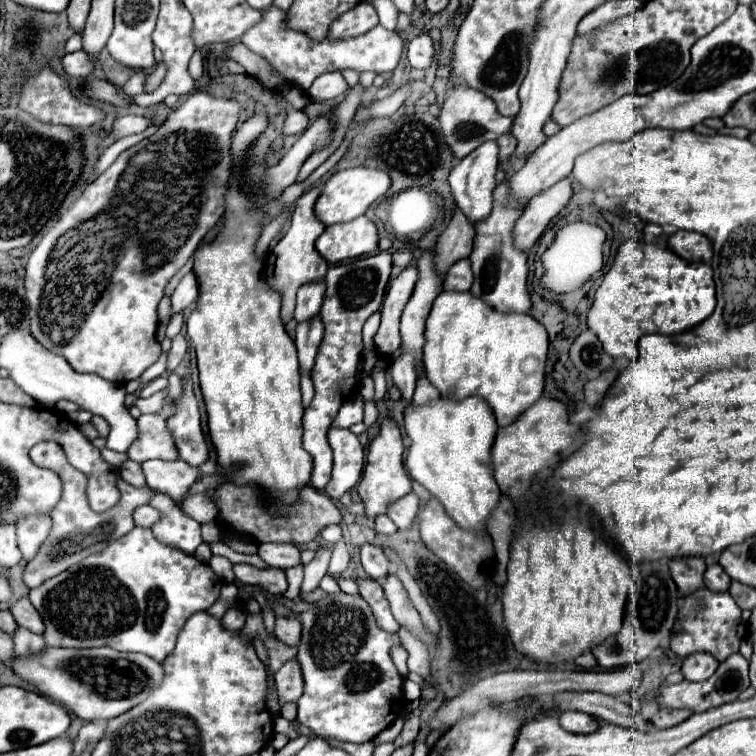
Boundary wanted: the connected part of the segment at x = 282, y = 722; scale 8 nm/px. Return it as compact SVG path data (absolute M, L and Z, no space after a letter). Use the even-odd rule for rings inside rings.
M277 717L274 722L274 731L276 733L282 733L288 737L289 740L297 738L298 732L295 731L291 722L284 719L283 717Z

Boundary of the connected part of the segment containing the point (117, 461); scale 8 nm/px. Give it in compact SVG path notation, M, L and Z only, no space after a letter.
M103 448L103 450L101 450L101 456L103 456L105 462L109 462L111 466L117 466L117 468L129 460L127 454L117 454L117 452L111 452L109 448Z

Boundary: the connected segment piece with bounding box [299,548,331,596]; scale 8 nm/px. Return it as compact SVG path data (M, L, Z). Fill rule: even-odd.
M319 548L317 550L317 556L313 558L313 562L305 564L305 578L303 578L303 584L301 584L301 596L313 592L315 588L319 588L319 582L321 578L325 576L327 572L327 564L329 564L329 558L331 558L331 550L327 548Z

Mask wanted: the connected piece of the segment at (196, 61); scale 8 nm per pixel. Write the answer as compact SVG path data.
M195 52L191 62L189 62L189 74L193 80L199 80L203 76L203 62L201 62L201 54Z

